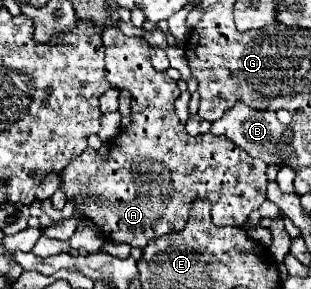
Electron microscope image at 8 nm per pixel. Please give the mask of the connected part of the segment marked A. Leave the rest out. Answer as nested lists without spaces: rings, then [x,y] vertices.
[[[105,29],[103,31],[103,45],[105,45],[105,79],[115,89],[127,89],[133,97],[131,103],[131,125],[125,127],[111,143],[111,157],[103,163],[97,151],[87,149],[81,157],[73,159],[69,167],[63,171],[63,191],[67,199],[75,199],[77,209],[83,217],[91,219],[109,241],[129,243],[131,247],[145,247],[155,237],[167,235],[169,231],[181,231],[189,219],[189,211],[197,199],[205,199],[211,203],[211,219],[221,225],[239,225],[243,227],[253,211],[265,201],[267,189],[267,165],[261,159],[247,155],[239,149],[233,141],[225,137],[217,137],[213,133],[191,137],[187,135],[185,127],[179,123],[173,103],[179,97],[177,83],[167,75],[153,69],[149,59],[149,43],[143,37],[127,37],[119,29]]]

